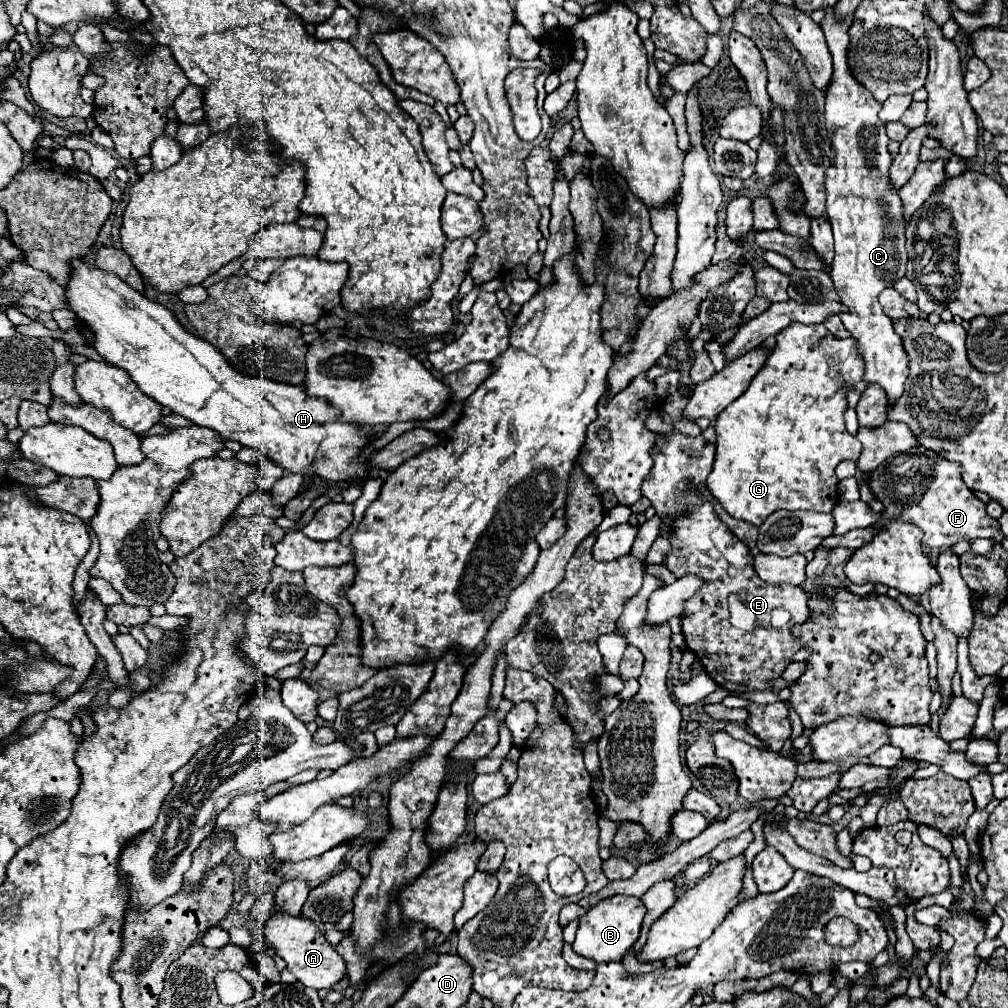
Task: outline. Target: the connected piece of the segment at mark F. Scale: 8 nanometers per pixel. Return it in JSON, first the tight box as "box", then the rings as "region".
{"box":[870,445,1004,549],"region":[[[922,445],[886,459],[872,471],[870,487],[884,503],[888,517],[914,521],[924,531],[922,545],[928,549],[946,549],[958,541],[972,541],[978,537],[988,537],[994,541],[1004,539],[998,529],[998,521],[988,517],[986,505],[964,485],[964,481],[960,481],[960,465]]]}

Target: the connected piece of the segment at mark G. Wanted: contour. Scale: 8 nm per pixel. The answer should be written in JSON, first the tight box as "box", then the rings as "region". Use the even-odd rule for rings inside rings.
{"box":[706,325,864,525],"region":[[[790,325],[788,329],[782,329],[776,335],[776,347],[772,349],[772,353],[768,355],[764,367],[756,373],[756,377],[752,379],[748,391],[740,397],[740,401],[730,403],[716,421],[716,459],[714,459],[714,469],[706,479],[706,485],[710,489],[710,493],[722,503],[722,507],[736,519],[748,521],[752,525],[760,525],[764,523],[764,519],[778,511],[778,509],[808,509],[808,511],[822,511],[822,513],[830,513],[832,507],[838,503],[838,479],[834,475],[834,469],[838,467],[838,463],[852,459],[856,461],[860,457],[860,441],[854,439],[854,435],[850,435],[846,431],[844,425],[844,413],[848,409],[848,389],[852,385],[856,385],[856,381],[860,381],[860,377],[864,377],[864,361],[860,361],[860,353],[856,353],[856,341],[850,339],[838,339],[836,335],[832,335],[824,325]]]}

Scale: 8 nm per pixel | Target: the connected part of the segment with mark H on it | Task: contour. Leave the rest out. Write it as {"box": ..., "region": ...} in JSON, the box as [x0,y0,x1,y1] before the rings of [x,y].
{"box":[66,261,372,481],"region":[[[72,261],[72,279],[66,287],[66,297],[70,309],[76,317],[92,329],[96,341],[94,349],[110,363],[120,369],[126,369],[140,391],[158,401],[162,407],[168,407],[172,413],[194,421],[200,427],[210,427],[220,433],[222,439],[232,439],[244,447],[254,447],[264,453],[266,459],[272,459],[282,469],[290,473],[316,473],[322,479],[330,481],[348,481],[352,477],[368,477],[366,463],[358,459],[362,447],[372,439],[370,429],[360,425],[350,425],[338,421],[336,409],[332,409],[324,399],[306,397],[302,387],[284,385],[276,381],[266,381],[262,377],[246,377],[232,369],[224,355],[216,351],[208,341],[184,331],[176,317],[162,305],[146,299],[142,293],[124,285],[114,273],[102,271],[88,265],[86,261]]]}

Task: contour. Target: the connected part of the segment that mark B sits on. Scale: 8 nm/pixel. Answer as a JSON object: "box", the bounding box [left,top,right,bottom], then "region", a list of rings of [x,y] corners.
{"box":[572,895,646,963],"region":[[[614,895],[592,909],[586,911],[586,915],[580,917],[578,931],[576,931],[576,941],[572,943],[574,951],[582,957],[592,959],[594,963],[610,963],[610,961],[622,961],[628,949],[636,943],[640,935],[640,925],[644,919],[646,907],[638,897],[628,897],[628,895]]]}

